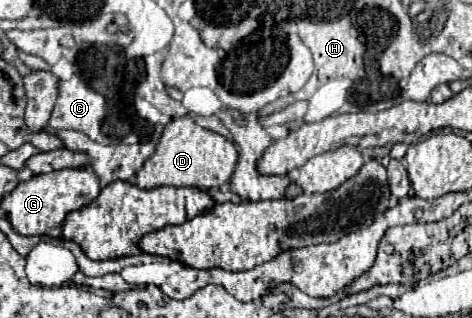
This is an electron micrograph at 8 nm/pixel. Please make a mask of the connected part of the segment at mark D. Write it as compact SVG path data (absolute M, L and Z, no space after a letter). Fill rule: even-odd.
M190 117L172 119L156 145L154 155L136 173L136 185L140 189L154 189L162 185L172 187L200 187L216 189L230 181L238 163L238 151L224 135L196 125Z

